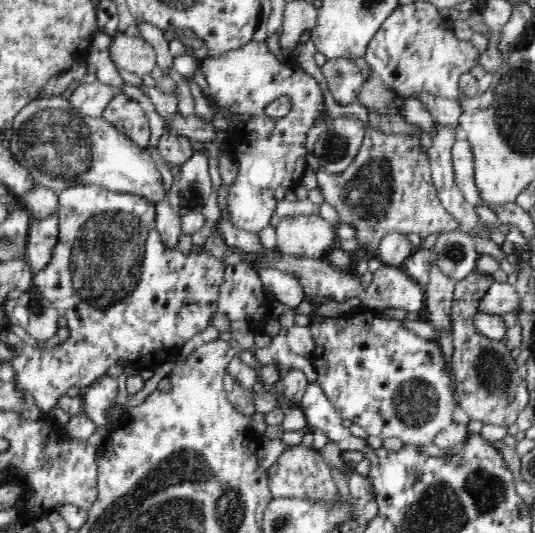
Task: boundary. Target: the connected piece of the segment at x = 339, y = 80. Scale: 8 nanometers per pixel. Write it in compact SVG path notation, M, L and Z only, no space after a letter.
M327 60L321 67L327 85L339 105L349 105L357 101L362 88L363 74L356 62L351 60Z

